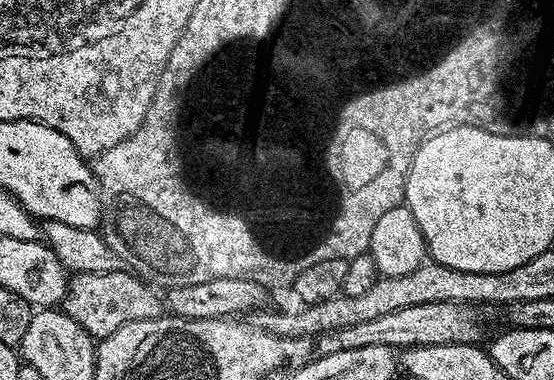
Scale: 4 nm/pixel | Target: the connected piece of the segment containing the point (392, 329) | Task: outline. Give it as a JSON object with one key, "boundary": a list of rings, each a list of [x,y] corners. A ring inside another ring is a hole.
{"boundary":[[[466,302],[416,304],[398,308],[373,320],[361,321],[356,326],[346,326],[335,333],[321,334],[315,340],[314,351],[317,356],[333,355],[339,351],[362,349],[366,345],[382,345],[393,349],[410,347],[429,347],[447,343],[479,344],[480,315],[475,306]]]}

